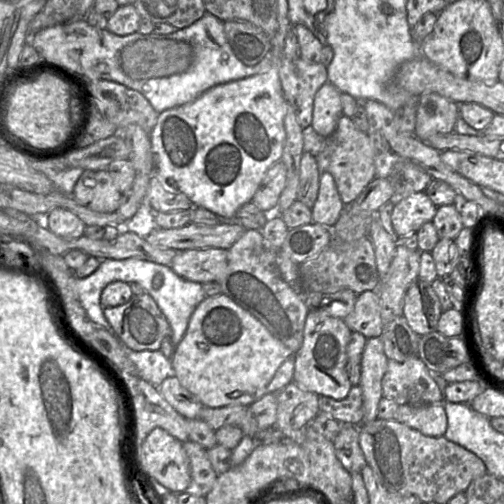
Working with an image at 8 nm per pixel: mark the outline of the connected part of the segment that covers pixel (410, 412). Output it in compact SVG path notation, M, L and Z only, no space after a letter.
M443 402L426 406L399 405L394 420L430 437L443 436L447 429L447 416Z

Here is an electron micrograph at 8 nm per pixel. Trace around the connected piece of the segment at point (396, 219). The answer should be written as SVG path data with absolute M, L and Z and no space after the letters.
M424 191L396 200L398 201L394 205L391 222L398 237L417 232L423 224L433 220L437 211L437 207Z

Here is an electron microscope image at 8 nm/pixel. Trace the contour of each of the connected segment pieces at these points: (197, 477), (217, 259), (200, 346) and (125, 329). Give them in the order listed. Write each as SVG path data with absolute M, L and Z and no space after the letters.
M194 441L183 442L183 448L189 458L191 482L186 492L205 497L213 488L218 474L214 471L207 450Z
M221 248L178 251L170 268L180 277L192 282L219 282L227 270L227 252Z
M220 293L207 296L196 307L183 338L175 348L171 364L181 385L205 407L250 406L266 394L280 392L293 381L295 353L276 339L252 314Z
M147 293L133 295L128 302L122 305L105 307L103 313L117 336L127 347L134 351L159 350L164 338L171 337L172 334L165 315Z

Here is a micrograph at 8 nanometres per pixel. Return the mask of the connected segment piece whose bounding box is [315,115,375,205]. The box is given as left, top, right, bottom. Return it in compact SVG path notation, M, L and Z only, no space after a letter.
M341 115L334 132L326 137L323 149L315 156L321 173L330 173L344 205L353 202L375 178L374 149L366 132L356 128L350 117Z

